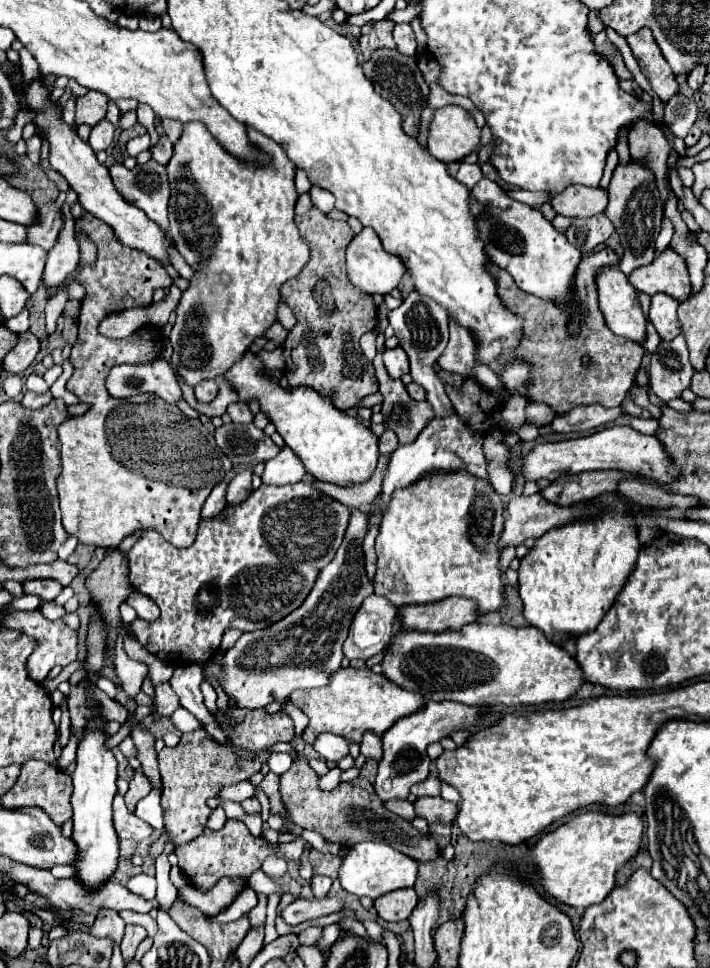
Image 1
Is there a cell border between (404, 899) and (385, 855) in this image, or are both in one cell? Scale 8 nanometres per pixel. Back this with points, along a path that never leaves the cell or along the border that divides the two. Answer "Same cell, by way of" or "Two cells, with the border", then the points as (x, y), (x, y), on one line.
Two cells, with the border (375, 900), (383, 896), (383, 894), (387, 894), (387, 892), (392, 892), (393, 890), (414, 888)

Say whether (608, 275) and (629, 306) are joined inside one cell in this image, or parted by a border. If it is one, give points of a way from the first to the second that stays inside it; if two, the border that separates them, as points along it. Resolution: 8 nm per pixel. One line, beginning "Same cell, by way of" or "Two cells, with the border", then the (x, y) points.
Same cell, by way of (621, 290)

